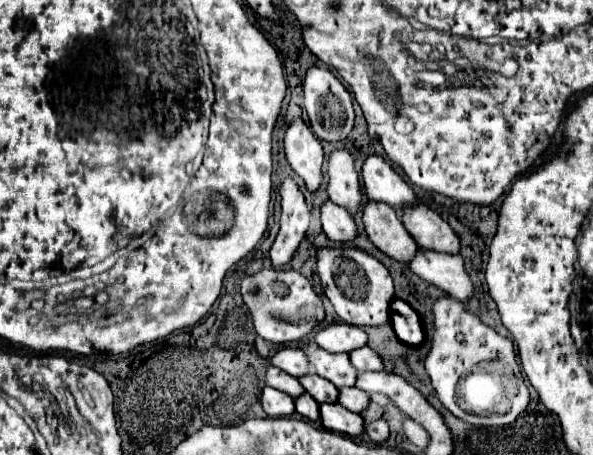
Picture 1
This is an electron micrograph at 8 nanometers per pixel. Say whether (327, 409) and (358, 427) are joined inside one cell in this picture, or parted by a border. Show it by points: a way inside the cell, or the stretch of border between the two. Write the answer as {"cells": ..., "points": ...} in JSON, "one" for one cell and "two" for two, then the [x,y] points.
{"cells":"one","points":[[356,423]]}

